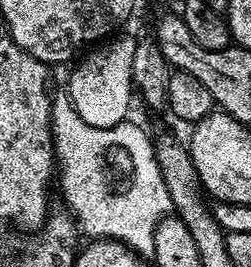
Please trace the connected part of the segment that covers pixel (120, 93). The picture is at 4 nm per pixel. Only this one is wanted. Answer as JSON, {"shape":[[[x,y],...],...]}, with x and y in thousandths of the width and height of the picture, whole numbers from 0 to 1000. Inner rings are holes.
{"shape":[[[526,135],[458,139],[386,176],[283,266],[271,311],[279,375],[319,438],[375,479],[430,483],[506,446],[518,360],[534,352],[526,303],[534,195],[546,146]],[[359,202],[359,206],[355,206]]]}

